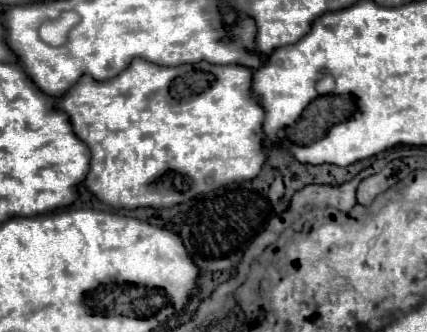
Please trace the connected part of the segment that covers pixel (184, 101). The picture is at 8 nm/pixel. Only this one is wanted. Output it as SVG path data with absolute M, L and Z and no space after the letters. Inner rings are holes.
M135 58L123 74L109 78L105 82L97 82L89 76L81 78L71 90L67 90L67 94L63 94L61 98L55 100L55 108L69 116L69 122L73 126L75 136L79 140L83 140L87 144L87 148L91 150L91 168L83 180L85 188L93 196L97 196L97 200L101 200L103 204L109 204L113 208L139 208L139 206L163 208L163 206L175 206L175 204L187 202L187 200L191 200L199 194L211 192L223 184L253 180L261 172L261 166L265 162L265 154L263 154L263 146L261 146L263 108L259 106L257 98L251 92L251 76L253 76L253 70L249 70L247 66L233 66L233 64L215 66L215 64L199 62L199 64L185 64L185 66L177 66L177 68L163 68L163 66L157 66L153 62L145 62L141 58Z

